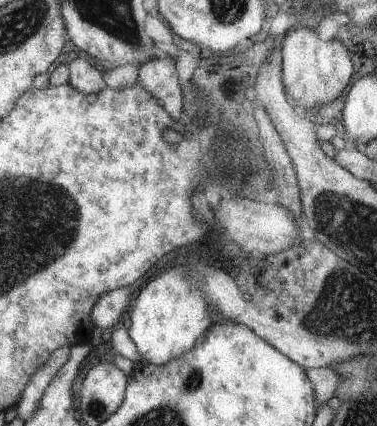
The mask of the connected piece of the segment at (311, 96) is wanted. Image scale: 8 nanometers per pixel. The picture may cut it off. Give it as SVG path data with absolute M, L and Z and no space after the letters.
M306 27L290 29L281 47L281 82L287 96L302 110L322 117L328 103L332 103L344 89L352 75L350 55L340 40L322 41L316 30Z

